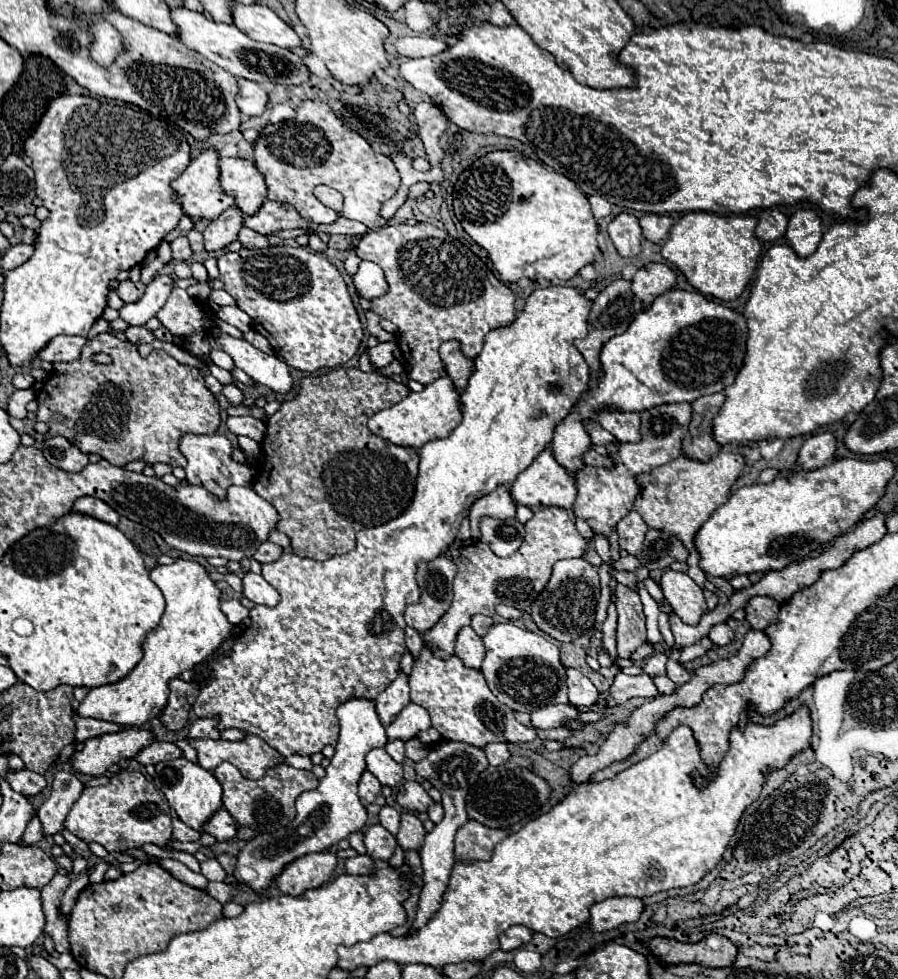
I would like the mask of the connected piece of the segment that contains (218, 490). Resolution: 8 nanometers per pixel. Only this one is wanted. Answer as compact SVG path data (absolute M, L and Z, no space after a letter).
M183 434L179 442L181 454L187 458L187 482L193 486L203 486L213 496L225 500L229 486L253 486L255 472L247 464L239 464L233 460L233 444L223 434Z

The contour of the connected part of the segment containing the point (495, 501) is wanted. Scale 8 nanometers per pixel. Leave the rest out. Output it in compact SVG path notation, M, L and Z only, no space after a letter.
M497 486L493 492L489 492L487 496L479 498L471 510L469 510L469 518L471 518L471 536L479 538L479 518L481 516L491 516L491 518L515 518L515 510L517 504L513 502L513 496L509 494L509 486Z

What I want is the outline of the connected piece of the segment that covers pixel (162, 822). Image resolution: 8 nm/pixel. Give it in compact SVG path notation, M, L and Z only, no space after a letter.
M123 770L113 774L109 784L85 788L81 798L71 806L65 828L85 842L99 842L107 852L139 848L145 842L165 846L171 840L171 808L163 796L141 772Z

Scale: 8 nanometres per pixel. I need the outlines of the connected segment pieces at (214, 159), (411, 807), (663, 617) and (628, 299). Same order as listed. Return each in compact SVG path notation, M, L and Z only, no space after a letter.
M207 148L197 158L193 158L191 164L187 166L187 170L171 186L173 186L173 190L177 190L177 194L181 194L183 210L193 220L201 220L201 218L213 220L223 210L227 210L229 206L235 204L233 202L233 194L225 194L225 190L221 190L221 182L219 182L219 154L217 154L215 148Z
M403 782L397 792L397 802L409 812L427 812L433 804L431 796L421 788L419 782Z
M661 612L661 614L659 614L659 632L661 632L667 648L671 648L671 646L673 646L673 634L671 634L671 630L669 630L669 620L667 620L667 618L669 618L667 612Z
M617 278L613 280L607 288L601 290L601 294L595 298L593 306L591 306L591 314L589 314L589 336L583 338L583 340L575 340L575 346L577 350L583 354L589 370L593 376L601 376L601 360L599 360L599 352L601 352L601 346L617 336L617 334L623 334L629 324L633 322L633 318L637 316L637 312L641 310L641 300L633 294L631 290L631 280L623 280L623 278Z

